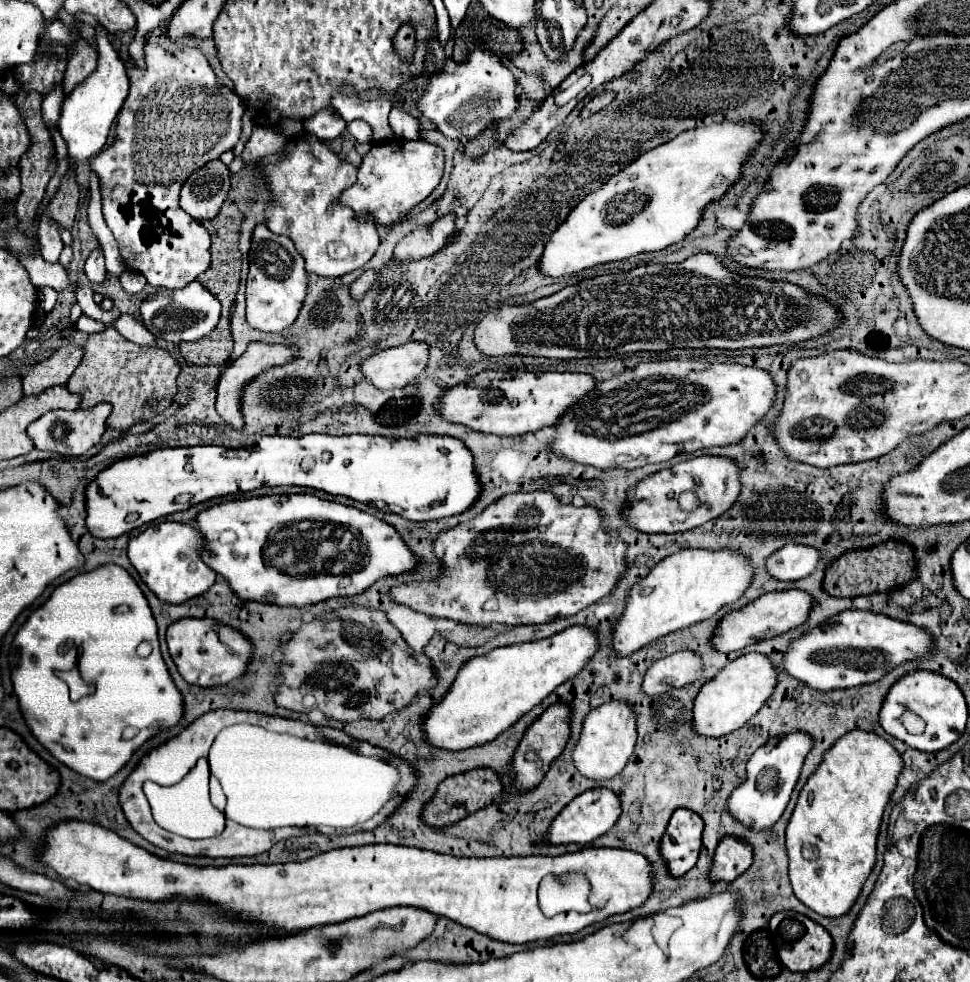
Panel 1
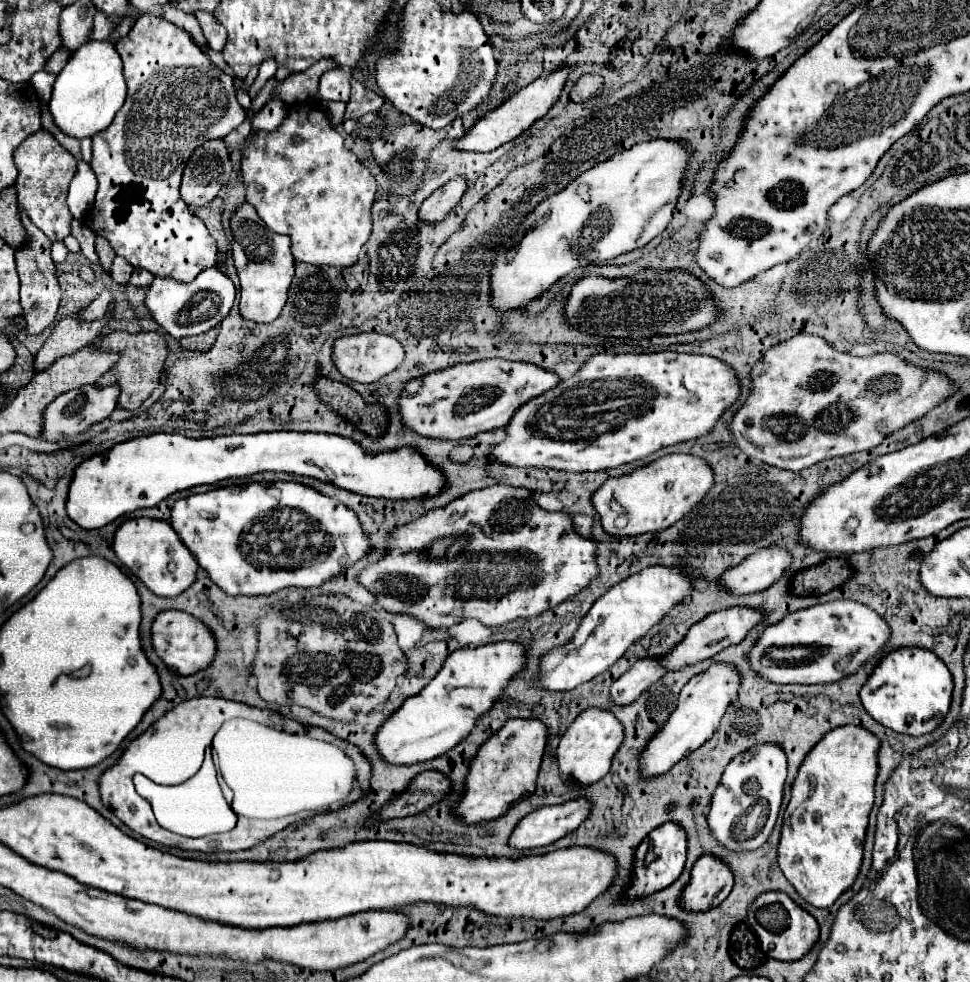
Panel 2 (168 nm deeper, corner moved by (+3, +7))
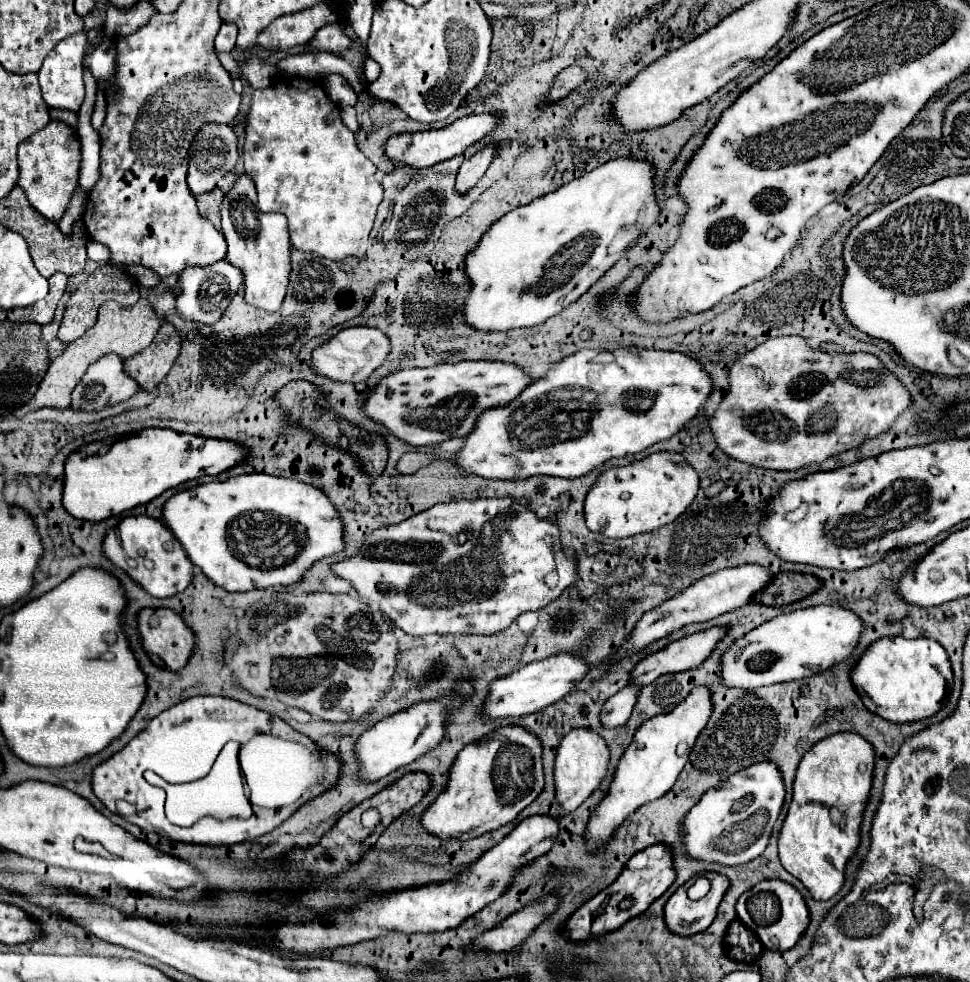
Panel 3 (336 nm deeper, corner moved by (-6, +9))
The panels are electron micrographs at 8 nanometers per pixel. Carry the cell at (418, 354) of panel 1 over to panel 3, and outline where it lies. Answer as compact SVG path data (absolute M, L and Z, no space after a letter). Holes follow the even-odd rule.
M345 328L313 350L313 368L341 382L365 382L389 356L391 340L377 328Z

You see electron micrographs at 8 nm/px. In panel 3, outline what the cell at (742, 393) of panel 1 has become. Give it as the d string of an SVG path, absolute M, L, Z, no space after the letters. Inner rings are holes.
M619 348L613 352L579 350L535 380L531 388L525 388L523 396L507 404L507 408L491 408L491 412L479 416L475 432L467 436L465 446L457 454L457 466L469 474L501 480L519 480L537 474L579 478L607 460L639 454L661 440L669 440L697 416L711 398L711 392L713 382L707 368L697 358L681 352L653 348Z

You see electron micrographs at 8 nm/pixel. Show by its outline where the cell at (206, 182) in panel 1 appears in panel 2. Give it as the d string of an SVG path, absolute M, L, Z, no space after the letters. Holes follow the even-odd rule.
M210 140L198 146L188 158L180 194L188 206L208 204L230 180L232 164L224 140Z

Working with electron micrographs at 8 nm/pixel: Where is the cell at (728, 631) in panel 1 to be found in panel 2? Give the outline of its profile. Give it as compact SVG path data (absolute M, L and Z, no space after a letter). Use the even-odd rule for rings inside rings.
M738 606L738 608L726 608L726 610L720 610L720 612L714 612L714 614L706 616L704 620L700 620L698 624L694 624L694 626L688 630L686 638L684 638L678 646L674 646L674 650L670 650L668 654L660 656L662 666L664 666L666 670L680 670L680 668L684 668L684 666L704 662L704 660L712 658L714 654L718 654L720 650L724 650L724 648L728 648L728 646L732 646L732 644L738 644L738 642L748 634L748 630L750 630L752 626L756 626L762 618L764 618L764 616L762 616L758 610L754 610L754 608L742 608L742 606Z

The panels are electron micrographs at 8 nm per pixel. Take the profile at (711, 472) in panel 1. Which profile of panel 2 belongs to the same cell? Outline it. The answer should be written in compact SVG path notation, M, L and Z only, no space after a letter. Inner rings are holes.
M668 454L626 476L608 478L592 496L592 506L600 516L606 534L638 536L660 532L688 514L714 486L714 474L702 458L690 454Z

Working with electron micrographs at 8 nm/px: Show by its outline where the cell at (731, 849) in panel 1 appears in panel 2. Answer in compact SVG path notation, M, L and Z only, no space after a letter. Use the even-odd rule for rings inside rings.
M704 854L694 864L690 882L682 892L682 908L686 912L712 910L728 898L732 886L734 878L730 868L722 860Z

